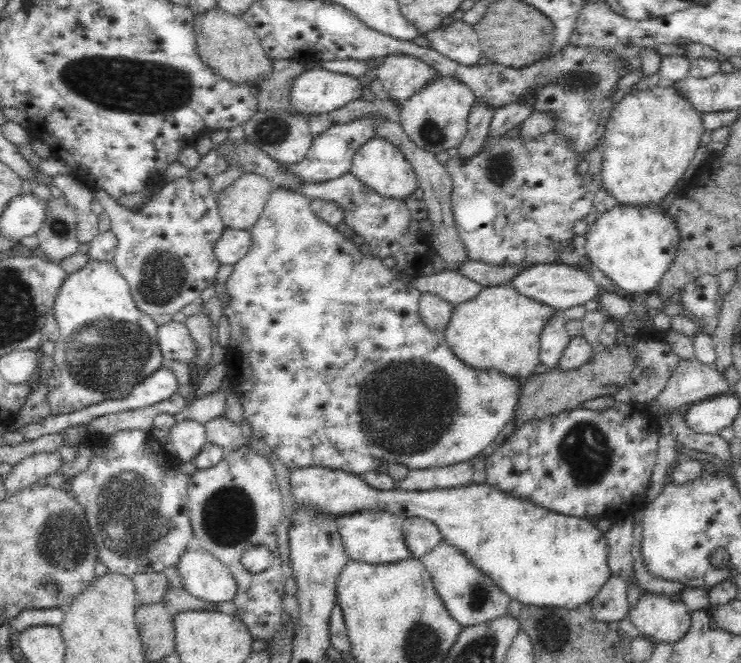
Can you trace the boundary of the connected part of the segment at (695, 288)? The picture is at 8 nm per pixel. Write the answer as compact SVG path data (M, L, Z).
M704 274L696 282L690 282L678 297L686 310L701 318L705 328L701 331L705 335L714 334L718 312L722 300L717 300L716 276Z

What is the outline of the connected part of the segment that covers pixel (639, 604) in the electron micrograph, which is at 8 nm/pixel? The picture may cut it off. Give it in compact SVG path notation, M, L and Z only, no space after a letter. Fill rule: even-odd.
M643 589L638 601L629 606L627 618L650 640L674 642L690 626L691 612L669 595Z

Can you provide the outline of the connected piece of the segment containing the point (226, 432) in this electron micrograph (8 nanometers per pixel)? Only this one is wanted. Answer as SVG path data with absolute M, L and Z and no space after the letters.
M216 416L203 424L207 442L222 449L236 450L247 444L240 426L232 423L225 416Z

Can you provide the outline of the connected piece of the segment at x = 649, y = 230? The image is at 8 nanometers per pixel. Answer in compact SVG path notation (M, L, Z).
M616 205L598 215L584 236L585 239L579 241L588 262L611 280L618 290L634 296L656 292L658 283L676 254L679 239L672 216L652 205L636 208Z

